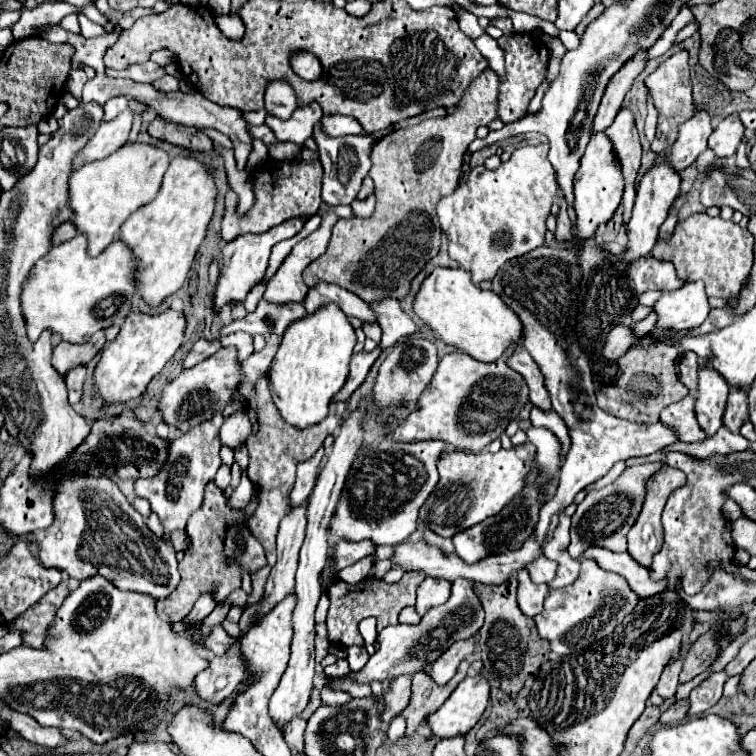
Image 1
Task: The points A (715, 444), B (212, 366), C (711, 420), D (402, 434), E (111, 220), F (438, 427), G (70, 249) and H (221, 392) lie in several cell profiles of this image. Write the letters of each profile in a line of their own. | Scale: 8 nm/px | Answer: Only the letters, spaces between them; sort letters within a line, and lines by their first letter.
A
B H
C
D F
E
G

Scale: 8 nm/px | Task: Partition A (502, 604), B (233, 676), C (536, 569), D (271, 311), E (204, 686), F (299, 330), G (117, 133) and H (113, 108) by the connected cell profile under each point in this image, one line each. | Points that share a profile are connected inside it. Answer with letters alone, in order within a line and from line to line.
A
B E
C
D
F
G
H

